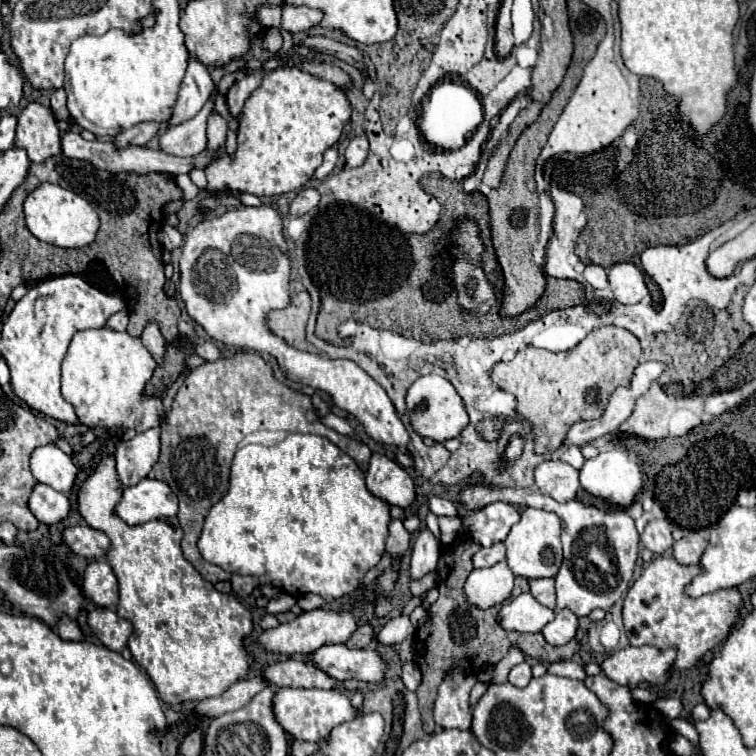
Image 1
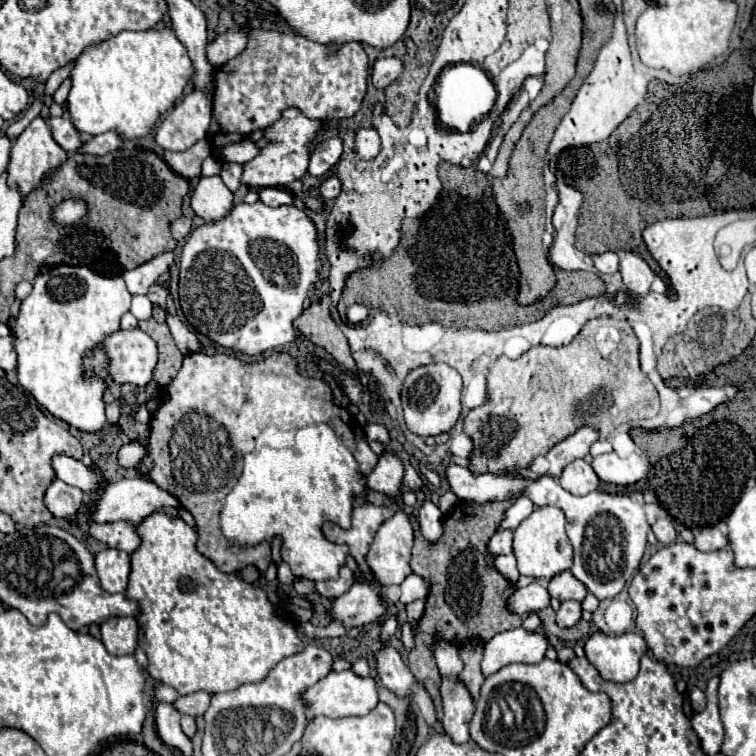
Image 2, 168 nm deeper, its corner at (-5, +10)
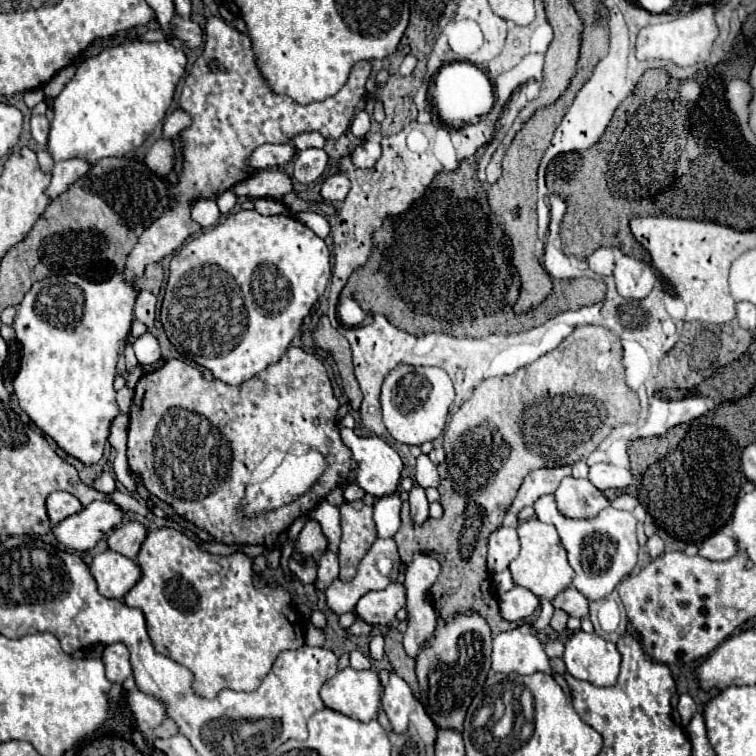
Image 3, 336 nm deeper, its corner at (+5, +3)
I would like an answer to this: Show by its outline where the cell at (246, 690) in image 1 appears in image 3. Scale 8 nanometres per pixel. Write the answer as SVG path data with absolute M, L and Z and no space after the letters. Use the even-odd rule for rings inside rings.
M131 690L125 694L127 696L127 704L131 706L131 712L135 716L135 724L137 724L137 730L143 732L145 736L155 730L163 720L167 720L167 706L149 696L149 694L143 694L141 690Z

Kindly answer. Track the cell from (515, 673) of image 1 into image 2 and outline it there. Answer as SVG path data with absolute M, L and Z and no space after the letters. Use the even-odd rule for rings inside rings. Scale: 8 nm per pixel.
M523 627L497 633L485 645L485 657L481 661L481 671L485 677L503 669L511 663L539 663L545 659L549 641L543 633L527 631Z

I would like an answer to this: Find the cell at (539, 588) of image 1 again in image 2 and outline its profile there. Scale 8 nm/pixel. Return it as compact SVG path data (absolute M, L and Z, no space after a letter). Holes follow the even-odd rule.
M563 571L559 575L555 575L549 583L547 583L547 591L551 597L557 597L559 601L583 601L587 597L587 589L581 581L577 581L571 571Z

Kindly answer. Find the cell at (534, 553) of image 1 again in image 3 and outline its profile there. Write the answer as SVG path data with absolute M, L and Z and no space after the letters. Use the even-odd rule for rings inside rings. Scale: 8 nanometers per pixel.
M537 518L521 522L517 530L519 530L519 540L521 540L521 552L509 564L513 582L517 586L531 590L541 600L543 598L553 600L561 590L565 590L571 584L571 578L573 578L573 570L567 562L567 554L565 554L561 540L559 540L557 530L551 524L543 524Z

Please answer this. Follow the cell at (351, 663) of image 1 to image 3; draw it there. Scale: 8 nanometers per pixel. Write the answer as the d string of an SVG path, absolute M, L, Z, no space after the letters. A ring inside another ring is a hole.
M397 674L389 676L389 682L385 686L385 698L381 698L381 706L393 726L395 732L405 732L409 724L409 714L415 710L417 700L411 694L411 688L405 680L401 680Z

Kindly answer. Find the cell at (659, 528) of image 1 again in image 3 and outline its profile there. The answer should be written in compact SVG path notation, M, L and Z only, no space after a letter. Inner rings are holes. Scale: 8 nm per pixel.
M653 534L653 536L649 536L649 540L647 540L647 548L649 548L651 558L657 558L657 556L663 554L665 544L663 544L663 540L661 540L657 534Z

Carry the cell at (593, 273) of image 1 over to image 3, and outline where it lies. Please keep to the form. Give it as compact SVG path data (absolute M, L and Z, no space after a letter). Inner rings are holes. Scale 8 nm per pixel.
M599 248L589 258L589 270L593 270L597 276L609 276L615 266L615 254L613 248Z

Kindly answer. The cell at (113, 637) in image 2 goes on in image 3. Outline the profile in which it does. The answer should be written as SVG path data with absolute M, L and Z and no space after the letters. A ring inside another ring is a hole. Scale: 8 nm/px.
M107 644L103 650L103 664L107 670L107 678L111 682L123 684L127 676L131 676L131 662L129 662L129 650L125 644Z

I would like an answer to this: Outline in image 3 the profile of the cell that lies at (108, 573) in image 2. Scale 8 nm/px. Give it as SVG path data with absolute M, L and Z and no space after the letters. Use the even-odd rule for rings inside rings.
M105 550L103 554L95 556L89 570L97 582L99 592L105 598L117 600L121 600L141 576L135 560L129 560L123 554L111 550Z

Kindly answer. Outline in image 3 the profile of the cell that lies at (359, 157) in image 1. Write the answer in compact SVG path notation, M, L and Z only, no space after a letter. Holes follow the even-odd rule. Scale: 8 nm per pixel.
M367 136L359 146L355 146L355 150L351 154L351 160L357 168L371 168L377 162L379 156L381 156L379 140Z

